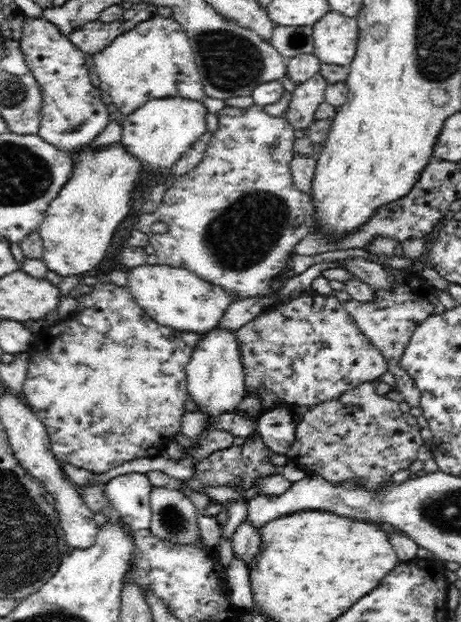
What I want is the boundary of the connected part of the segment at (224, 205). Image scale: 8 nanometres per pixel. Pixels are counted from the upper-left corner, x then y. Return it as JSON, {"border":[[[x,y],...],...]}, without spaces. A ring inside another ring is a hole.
{"border":[[[256,104],[249,109],[225,106],[216,114],[219,120],[219,127],[212,133],[202,160],[197,166],[194,166],[192,170],[172,182],[170,188],[164,192],[164,198],[158,208],[153,213],[143,213],[140,216],[137,229],[146,233],[149,243],[154,247],[155,255],[157,256],[156,264],[191,270],[192,273],[205,279],[206,282],[214,283],[216,286],[222,286],[225,287],[226,290],[233,291],[233,294],[238,295],[238,299],[250,298],[250,296],[266,296],[266,294],[270,294],[270,292],[273,291],[270,288],[270,282],[272,282],[278,274],[284,275],[283,271],[286,268],[288,259],[293,255],[294,246],[303,238],[306,238],[306,235],[310,234],[316,226],[316,221],[314,221],[316,210],[311,201],[311,197],[301,192],[295,186],[294,179],[291,176],[291,168],[289,167],[289,162],[292,161],[296,155],[293,149],[295,128],[289,123],[288,119],[285,119],[283,116],[271,116],[268,112],[264,111],[264,107]],[[157,220],[164,222],[164,224],[168,226],[165,233],[152,232],[150,226]]]}

